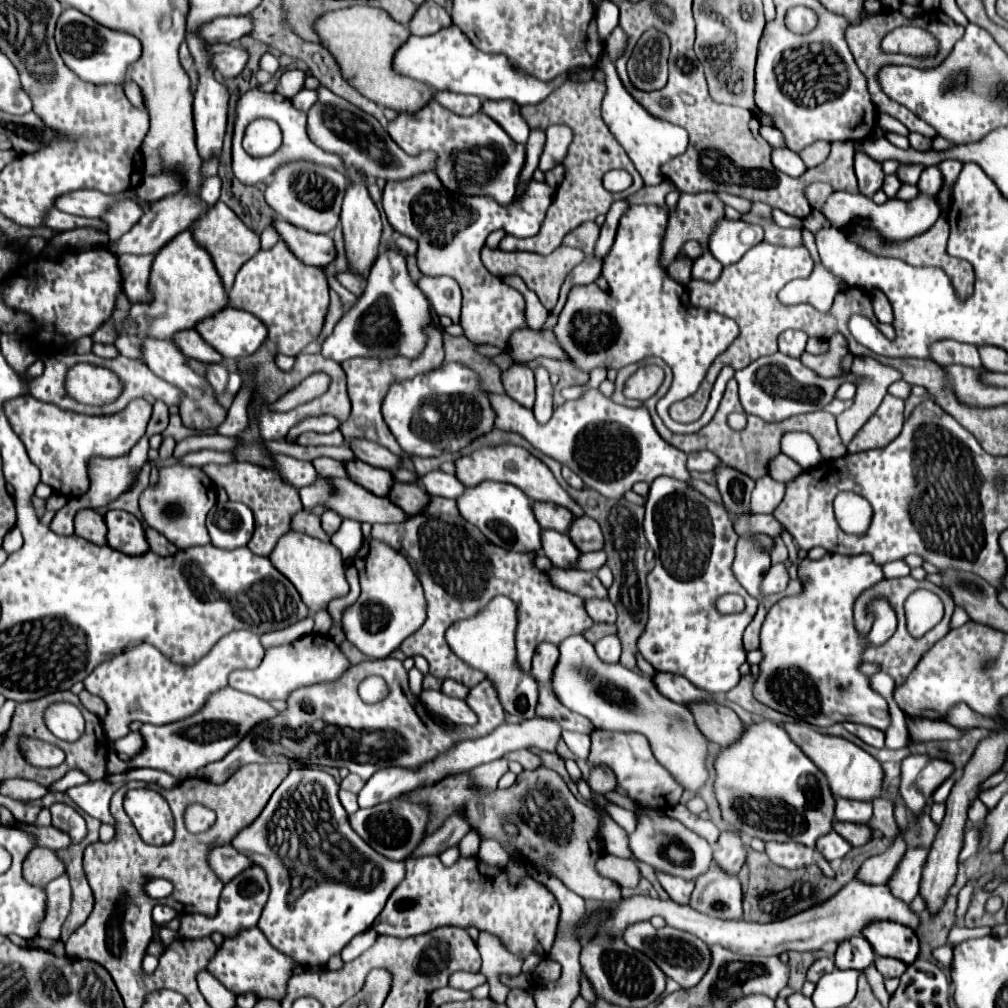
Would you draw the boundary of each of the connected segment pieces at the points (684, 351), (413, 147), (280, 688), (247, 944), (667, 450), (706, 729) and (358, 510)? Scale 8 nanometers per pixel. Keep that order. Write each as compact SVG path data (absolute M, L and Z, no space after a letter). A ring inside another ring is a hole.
M630 205L630 209L620 219L612 249L604 257L608 291L602 291L596 285L572 287L552 331L570 363L584 373L590 373L596 367L620 371L626 365L644 361L646 357L660 357L672 369L674 381L668 393L658 401L658 415L674 433L696 433L698 429L702 429L700 425L706 425L714 417L722 401L726 383L736 373L732 367L726 365L720 371L710 395L710 405L696 421L696 425L682 425L672 421L668 415L668 407L674 401L682 401L698 391L712 361L736 339L738 325L720 313L706 313L704 307L694 307L690 303L686 287L676 283L666 273L666 267L662 267L660 263L666 225L668 211L664 207ZM686 311L696 311L698 315L686 315ZM696 321L704 321L704 329L688 329L688 333L676 333L674 337L674 331L680 331L680 325Z
M430 101L418 113L398 113L398 117L388 123L388 129L404 153L420 155L432 151L438 155L438 179L448 191L456 193L458 189L466 197L488 195L500 205L508 205L514 199L518 171L524 167L524 145L512 141L500 125L484 113L462 117L444 109L438 101Z
M312 633L292 643L266 649L266 657L260 667L250 671L236 671L230 675L230 687L248 695L256 695L264 701L278 701L288 699L300 687L310 687L316 683L334 683L348 671L348 667L350 661L330 637Z
M248 929L248 933L240 933L240 937L234 937L232 941L224 939L224 945L210 961L208 971L234 995L256 993L260 999L280 1001L284 997L286 983L292 975L292 965L296 965L296 961L272 947L268 939L260 933L260 929Z
M588 391L582 399L566 401L556 407L550 421L546 425L540 425L532 409L522 407L508 395L492 393L492 405L496 405L498 429L522 435L534 449L568 465L578 477L582 477L586 487L596 489L604 497L620 499L624 491L632 489L634 483L652 483L656 477L668 475L672 479L688 483L690 487L706 495L710 501L722 505L722 497L716 485L708 485L700 479L694 479L686 471L686 455L658 435L644 407L630 409L606 399L600 391Z
M690 705L692 713L696 717L696 723L700 723L702 733L706 733L708 741L718 743L720 747L734 745L742 733L744 723L740 717L726 705Z
M318 479L316 485L310 485L310 487L302 487L300 489L300 499L302 499L302 505L304 509L310 509L312 505L326 505L330 507L332 511L340 513L344 519L356 519L360 523L404 523L408 519L408 515L398 507L394 505L390 499L384 499L384 497L372 497L372 493L368 493L362 485L356 485L354 481L350 479Z

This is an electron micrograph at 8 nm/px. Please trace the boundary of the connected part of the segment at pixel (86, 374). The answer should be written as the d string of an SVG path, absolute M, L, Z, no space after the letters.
M76 363L66 375L66 393L84 405L108 405L124 391L124 381L110 369Z

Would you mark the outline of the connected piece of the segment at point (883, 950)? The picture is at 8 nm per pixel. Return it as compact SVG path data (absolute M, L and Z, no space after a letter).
M876 921L876 925L864 929L864 937L874 945L872 949L876 949L876 955L894 957L906 965L914 963L920 953L916 933L892 921Z

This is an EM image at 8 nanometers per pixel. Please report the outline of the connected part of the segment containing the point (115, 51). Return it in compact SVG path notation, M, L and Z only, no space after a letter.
M66 9L60 15L58 25L56 25L56 45L58 45L58 51L64 59L64 63L82 81L88 81L94 85L102 85L102 83L124 85L128 79L126 77L128 67L132 63L136 63L142 55L142 45L134 35L108 29L76 9Z

